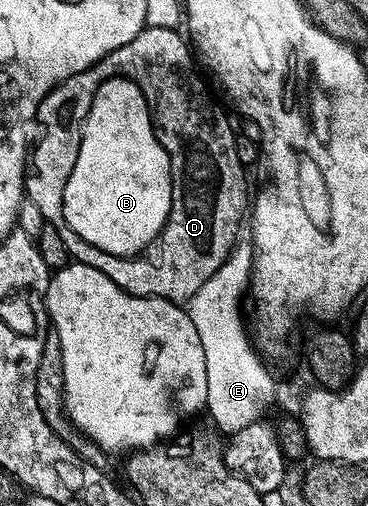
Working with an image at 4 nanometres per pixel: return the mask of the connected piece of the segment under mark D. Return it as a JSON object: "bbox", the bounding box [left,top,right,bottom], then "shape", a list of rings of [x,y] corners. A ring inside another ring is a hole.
{"bbox":[24,26,248,305],"shape":[[[145,26],[128,45],[120,45],[112,53],[108,53],[96,65],[68,77],[60,85],[53,87],[40,101],[36,116],[37,126],[42,126],[42,132],[37,132],[28,155],[28,170],[24,184],[24,195],[40,209],[43,220],[55,227],[60,233],[60,239],[67,247],[69,258],[75,263],[92,265],[92,269],[100,269],[108,281],[112,281],[122,291],[129,295],[151,295],[153,299],[170,299],[173,303],[182,305],[190,300],[220,269],[220,265],[230,255],[236,240],[239,238],[238,226],[242,223],[242,214],[248,211],[248,195],[246,199],[246,171],[242,168],[242,159],[238,156],[238,143],[234,140],[234,131],[226,120],[226,115],[214,104],[212,96],[206,92],[198,71],[194,68],[195,56],[192,47],[185,38],[178,36],[179,32],[172,28],[156,28]],[[105,79],[133,79],[144,93],[148,109],[152,112],[154,132],[164,145],[164,153],[168,153],[168,161],[172,169],[172,199],[170,212],[162,232],[137,255],[113,255],[104,253],[104,249],[96,249],[80,233],[76,233],[68,225],[62,208],[64,185],[68,185],[68,177],[72,177],[72,169],[76,165],[76,153],[80,153],[80,137],[82,136],[82,120],[86,110],[92,105],[92,97],[96,89]]]}

